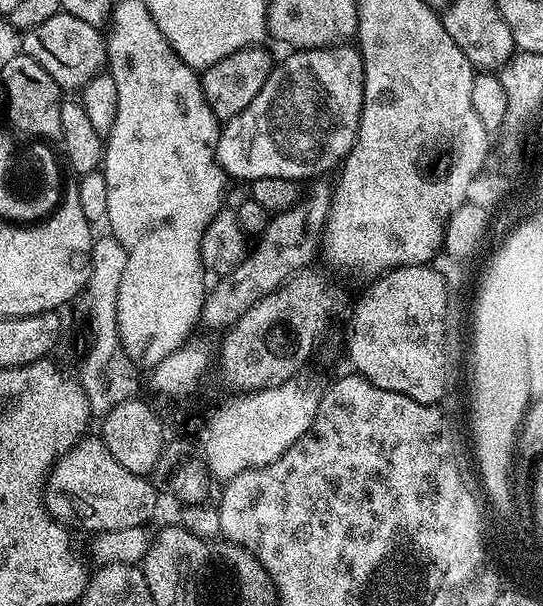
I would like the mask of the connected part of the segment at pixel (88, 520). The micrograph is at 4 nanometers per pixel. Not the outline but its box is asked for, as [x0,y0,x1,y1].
[42,437,156,533]

